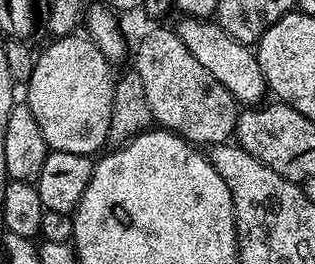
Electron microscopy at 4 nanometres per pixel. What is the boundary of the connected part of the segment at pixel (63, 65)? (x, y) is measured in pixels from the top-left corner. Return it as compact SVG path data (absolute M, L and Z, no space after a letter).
M73 32L65 37L55 37L52 42L54 43L43 54L41 51L35 57L32 76L24 86L24 105L32 112L32 116L36 116L36 124L40 124L40 132L44 132L44 140L50 150L87 156L97 155L103 149L101 146L107 145L110 136L115 71L110 71L113 70L112 64L88 36Z

